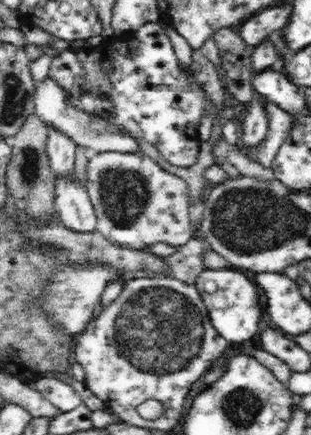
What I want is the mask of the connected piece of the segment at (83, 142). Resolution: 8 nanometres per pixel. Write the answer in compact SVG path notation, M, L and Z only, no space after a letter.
M49 78L36 84L34 112L46 126L60 131L81 147L92 147L98 152L139 153L141 151L136 139L121 134L121 131L110 123L106 123L104 119L93 118L92 115L84 117L83 112L73 107L73 103L69 101L65 92L61 91L56 82Z

